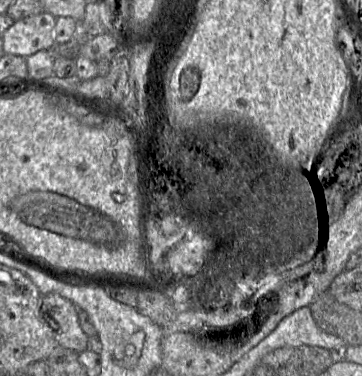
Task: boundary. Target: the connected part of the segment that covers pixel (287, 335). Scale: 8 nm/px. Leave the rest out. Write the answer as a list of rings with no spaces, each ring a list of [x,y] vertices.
[[[302,307],[285,317],[269,336],[246,353],[246,359],[254,353],[258,353],[256,359],[260,360],[275,349],[301,345],[331,350],[344,346],[345,342],[341,338],[320,329],[312,316],[310,307]]]

